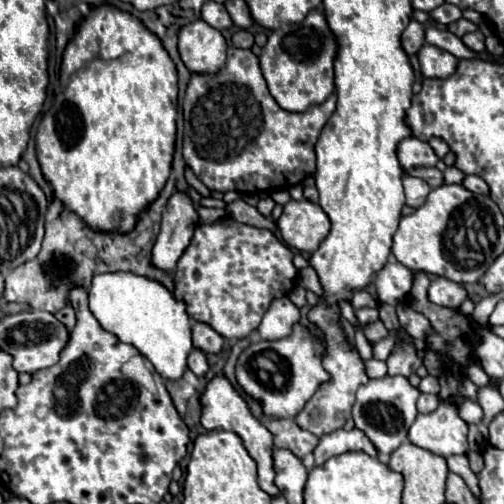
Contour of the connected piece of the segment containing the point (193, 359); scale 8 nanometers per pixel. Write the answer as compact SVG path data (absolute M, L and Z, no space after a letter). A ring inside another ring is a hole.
M193 350L191 356L189 356L189 360L187 360L187 366L189 366L189 370L191 370L197 378L205 376L207 370L209 370L209 366L207 366L207 358L205 358L205 352L201 352L201 350Z

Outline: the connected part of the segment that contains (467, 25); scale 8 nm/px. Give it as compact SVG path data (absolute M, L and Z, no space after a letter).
M461 18L459 22L455 22L455 24L449 24L447 26L455 36L463 36L463 34L467 34L467 32L475 32L479 26L477 24L473 24L473 22L469 22L469 20L465 20L465 18Z

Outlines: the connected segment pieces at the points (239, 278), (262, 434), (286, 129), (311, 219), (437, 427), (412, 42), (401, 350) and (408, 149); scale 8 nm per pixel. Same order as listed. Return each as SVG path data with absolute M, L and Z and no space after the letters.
M225 216L213 224L199 224L191 244L177 262L173 296L185 302L187 314L211 324L223 338L245 338L261 324L271 300L287 296L297 284L293 252L265 228L239 224Z
M215 376L203 396L201 396L201 404L203 404L203 414L201 414L201 424L207 430L227 430L227 432L235 432L241 440L245 450L249 452L249 456L257 462L257 470L259 470L259 488L263 492L267 492L269 496L279 496L279 490L273 484L275 478L275 470L273 470L273 458L271 458L271 448L273 448L273 436L271 432L259 424L259 420L249 412L245 398L229 384L229 380L225 376Z
M231 46L227 50L227 64L217 74L193 74L183 100L185 114L185 140L183 158L195 176L217 192L241 192L255 194L265 190L293 188L315 172L315 142L329 116L335 112L337 96L331 94L323 104L311 106L305 112L287 112L279 108L275 98L269 94L267 82L259 68L259 58L251 50Z
M289 200L277 220L285 244L309 254L325 240L329 226L329 216L309 200Z
M441 404L435 412L417 416L413 426L409 428L409 440L415 446L425 448L425 450L429 450L433 454L439 454L443 458L449 458L453 454L465 454L467 452L467 422L459 416L457 406Z
M411 20L409 26L405 28L403 36L401 36L401 42L403 42L403 50L413 56L419 52L419 48L425 44L425 26L417 20Z
M401 338L401 342L395 344L395 348L391 350L389 358L387 358L387 368L389 368L389 376L405 376L409 378L417 368L421 366L421 358L417 356L417 348L413 344L413 340L409 338Z
M405 138L401 144L399 144L399 162L401 166L409 172L411 168L429 168L429 166L435 166L441 158L433 152L433 148L423 142L423 140L417 140L417 138Z

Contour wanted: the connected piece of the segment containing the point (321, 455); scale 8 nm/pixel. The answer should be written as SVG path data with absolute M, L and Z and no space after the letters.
M341 428L341 430L335 430L335 432L331 432L319 440L319 444L313 450L315 466L321 466L329 458L345 454L345 452L365 452L371 458L377 458L375 446L367 440L367 436L361 430L353 428L347 432Z

